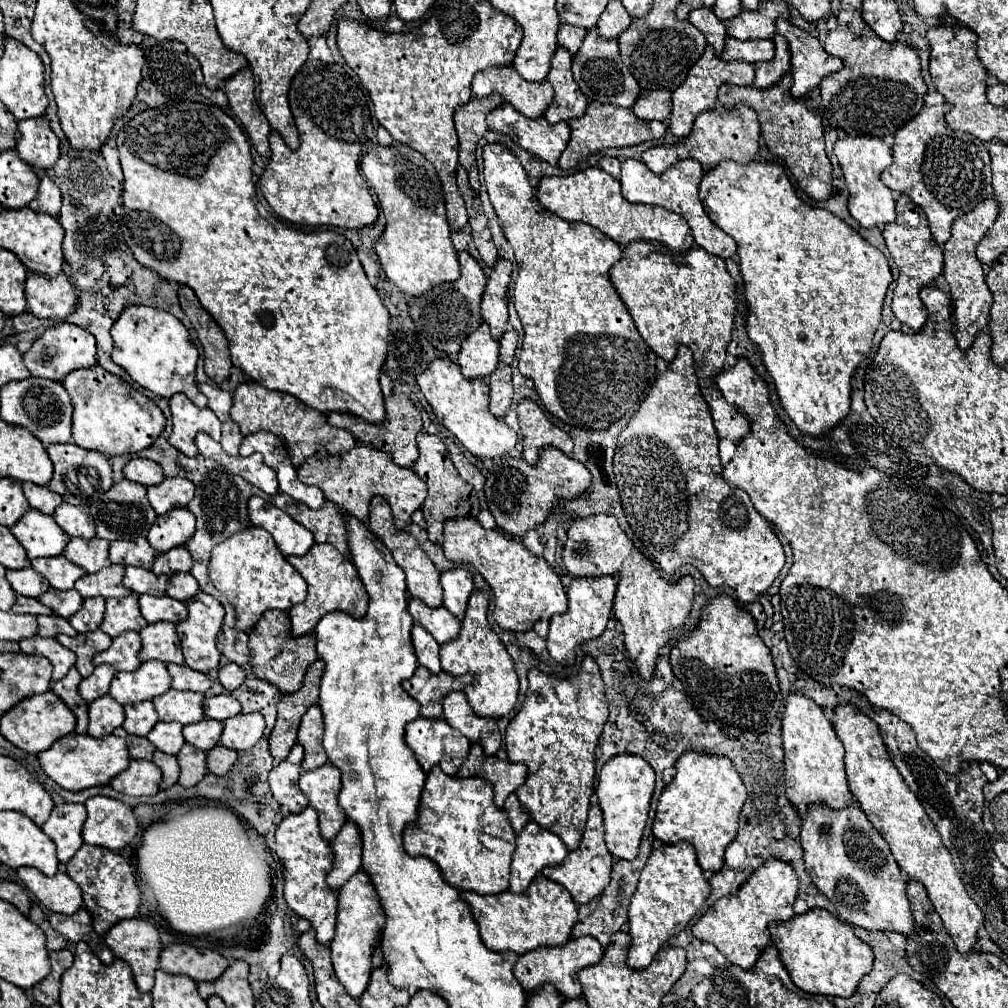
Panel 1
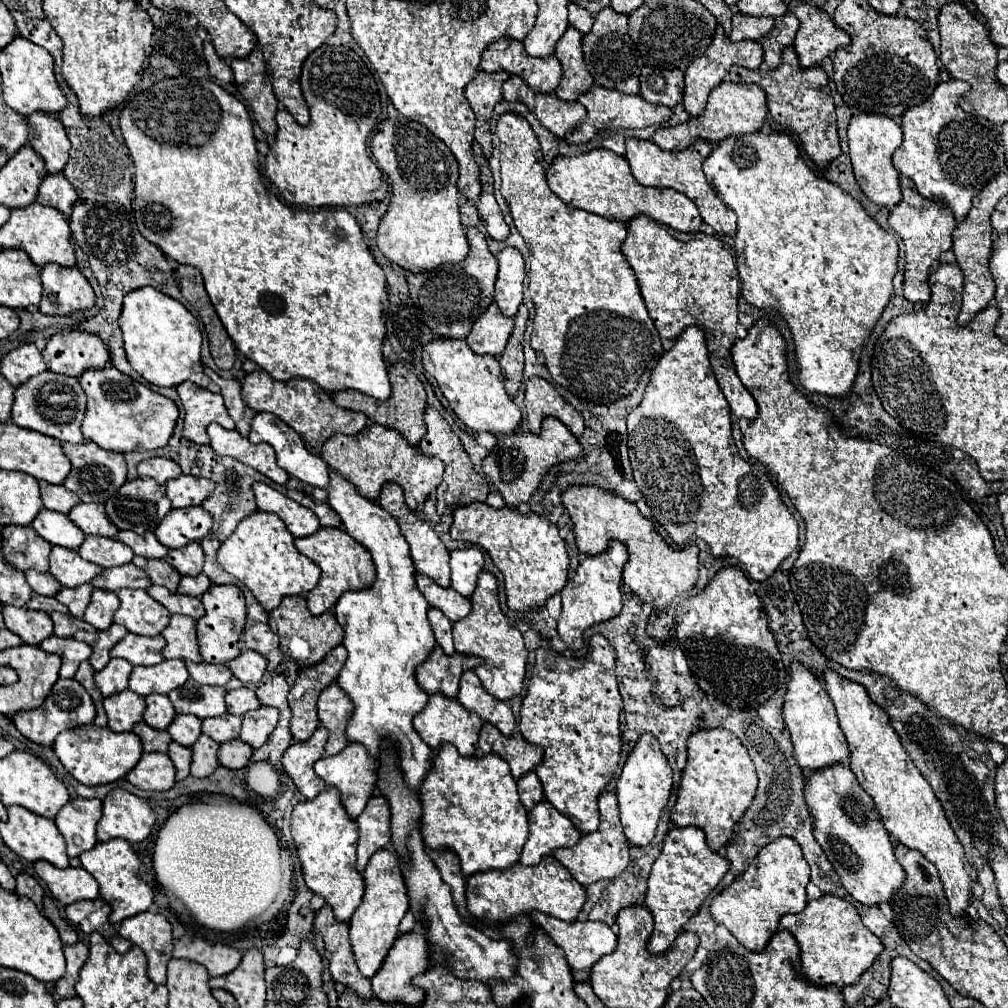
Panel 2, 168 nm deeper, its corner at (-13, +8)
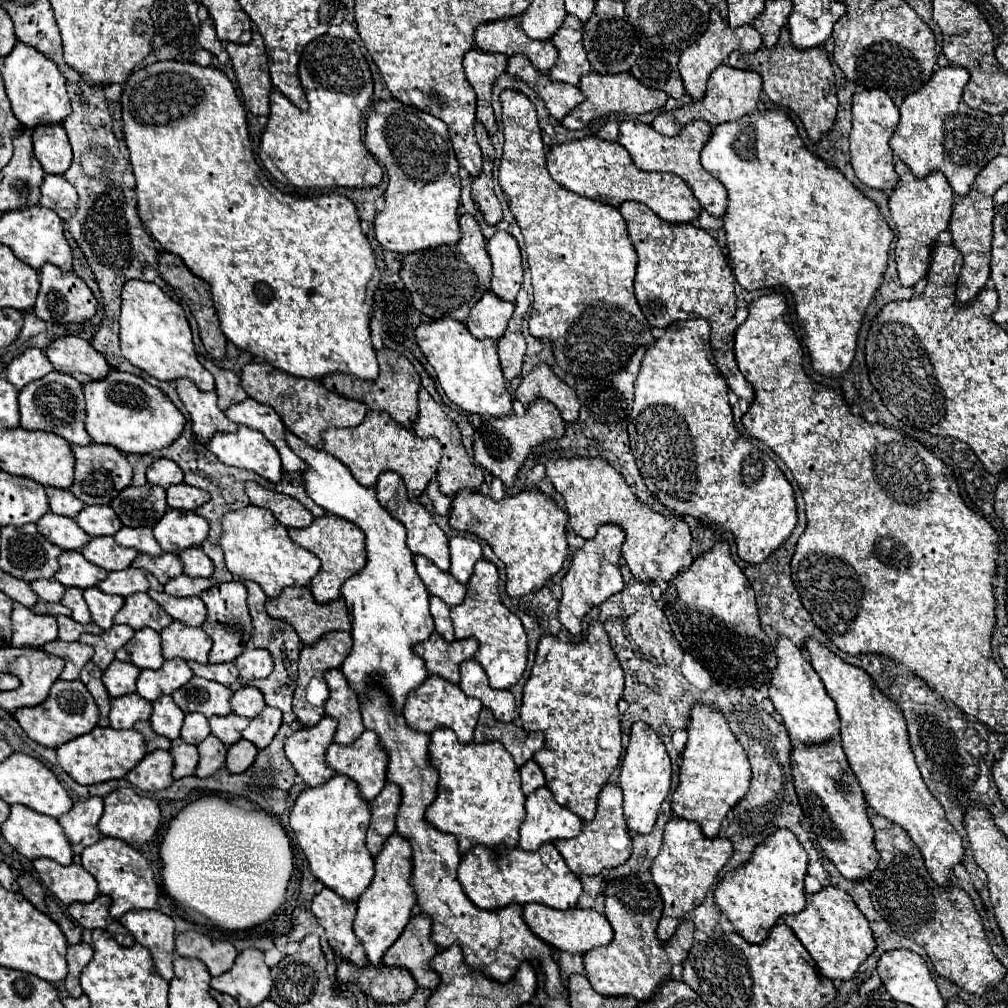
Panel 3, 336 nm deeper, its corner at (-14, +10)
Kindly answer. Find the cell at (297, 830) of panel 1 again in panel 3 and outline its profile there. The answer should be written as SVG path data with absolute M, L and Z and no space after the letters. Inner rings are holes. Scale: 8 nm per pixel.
M333 775L319 787L303 789L289 813L289 819L295 839L303 849L313 875L347 901L357 901L375 875L373 855L365 843L371 809L361 797L357 783L345 775Z

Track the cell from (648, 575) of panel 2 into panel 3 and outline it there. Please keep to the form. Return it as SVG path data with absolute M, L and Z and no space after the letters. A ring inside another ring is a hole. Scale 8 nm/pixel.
M571 457L547 461L547 477L565 501L571 529L583 539L591 539L599 525L615 523L625 531L623 559L631 573L639 581L663 579L669 583L683 567L689 557L691 533L683 519L667 517L653 511L649 505L639 501L631 491L621 473L601 457Z

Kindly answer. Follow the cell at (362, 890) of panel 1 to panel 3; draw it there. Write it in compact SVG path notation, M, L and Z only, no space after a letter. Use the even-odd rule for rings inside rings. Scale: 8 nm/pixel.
M393 833L385 841L381 853L375 857L375 877L369 889L365 889L365 893L357 901L357 917L353 929L355 935L361 939L367 953L367 961L371 965L381 963L385 951L397 941L407 921L411 919L411 909L417 901L417 895L411 887L411 857L413 855L409 841L403 835Z

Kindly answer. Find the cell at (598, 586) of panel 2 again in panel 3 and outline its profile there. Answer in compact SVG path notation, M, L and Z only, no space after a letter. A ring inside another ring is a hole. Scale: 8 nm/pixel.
M605 523L597 529L597 535L593 539L587 539L585 545L575 551L571 567L561 581L563 597L559 601L559 621L571 635L581 635L581 621L591 607L603 603L605 599L623 589L623 577L619 571L619 555L623 539L625 533L619 525Z

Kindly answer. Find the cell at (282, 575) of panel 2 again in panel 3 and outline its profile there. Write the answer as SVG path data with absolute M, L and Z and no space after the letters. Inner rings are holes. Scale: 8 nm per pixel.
M247 505L221 517L219 545L225 553L227 569L233 575L259 583L269 599L273 599L283 587L309 585L321 567L321 561L315 555L289 539L287 527L283 527L271 511L255 505Z

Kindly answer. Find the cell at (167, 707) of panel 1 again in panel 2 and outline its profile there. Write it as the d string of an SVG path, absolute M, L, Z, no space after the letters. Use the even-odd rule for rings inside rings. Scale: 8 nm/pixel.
M188 679L184 685L168 693L176 713L192 713L200 719L224 715L226 713L224 695L226 695L224 687L200 685L194 679Z

